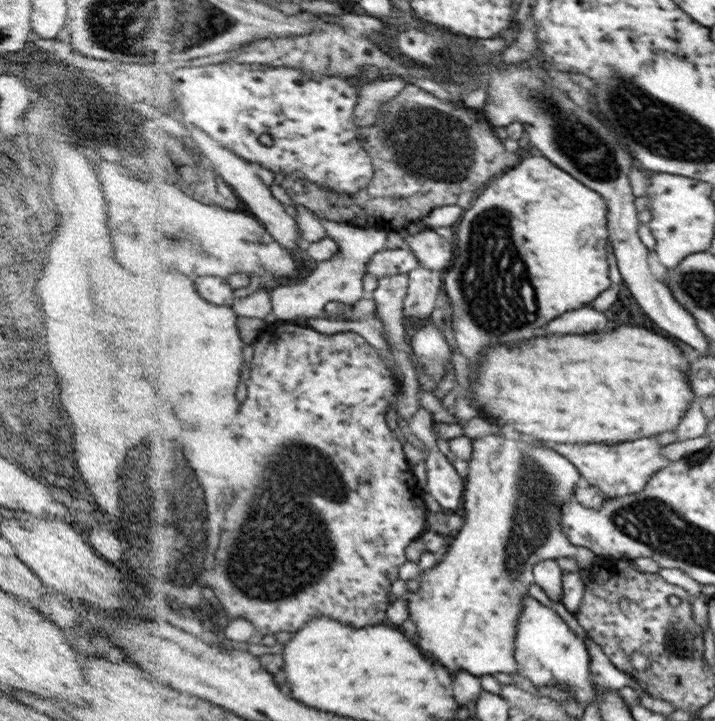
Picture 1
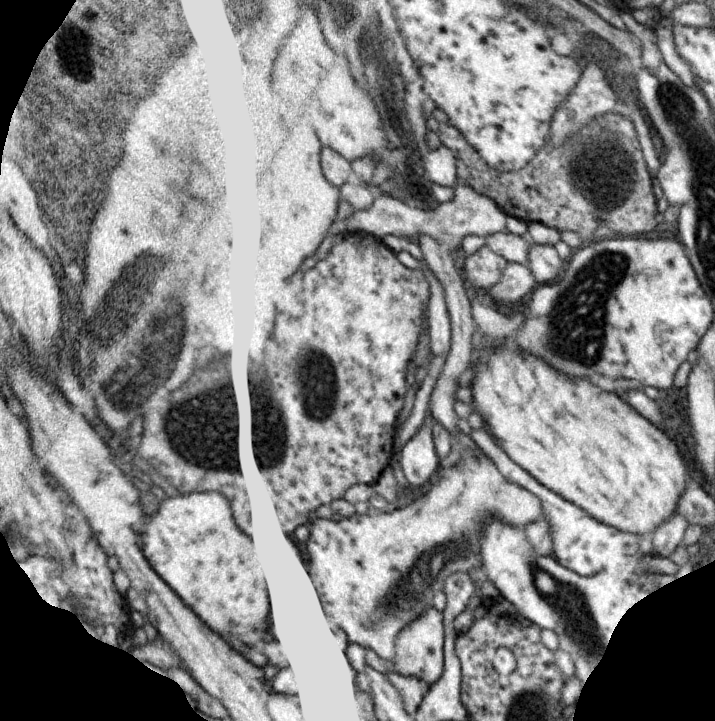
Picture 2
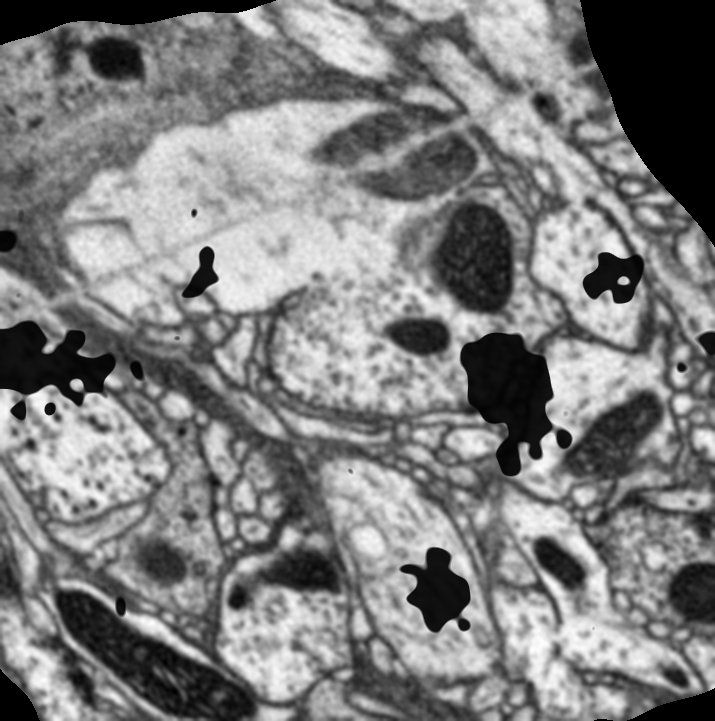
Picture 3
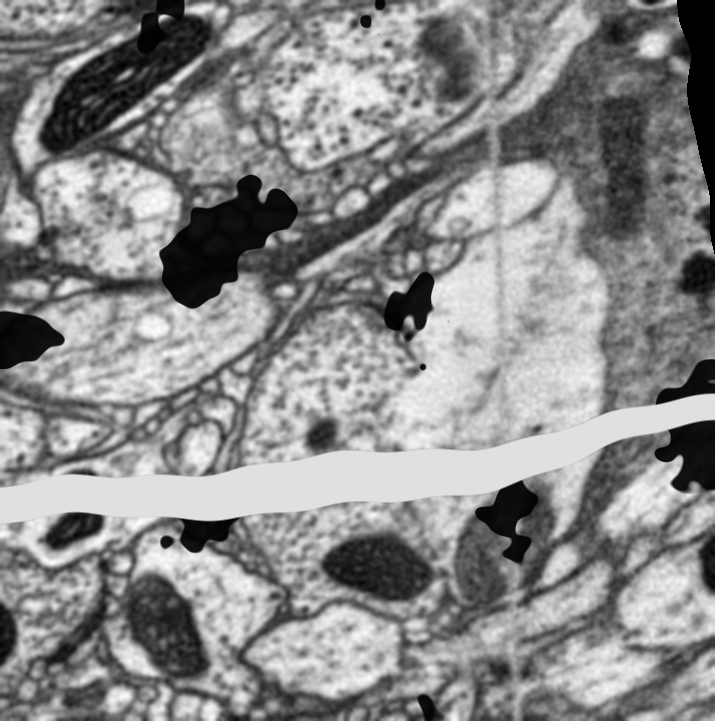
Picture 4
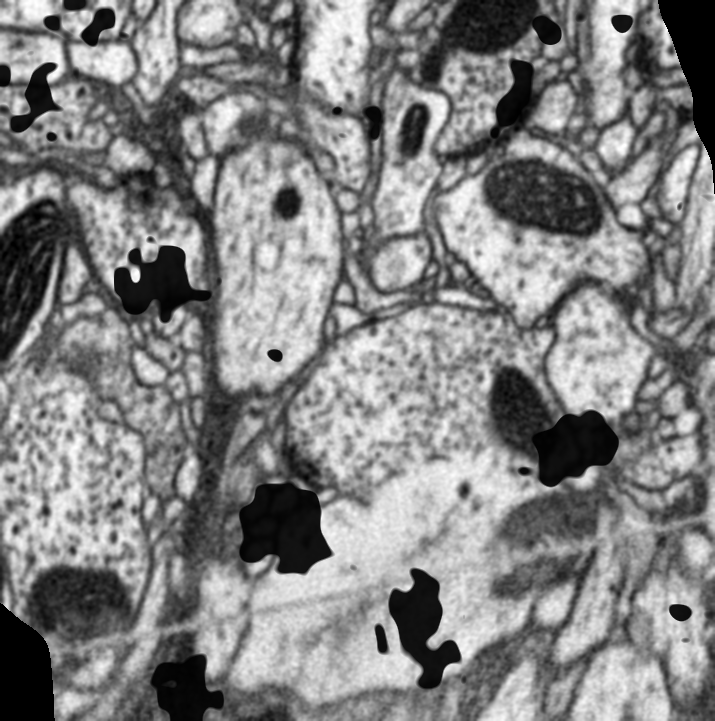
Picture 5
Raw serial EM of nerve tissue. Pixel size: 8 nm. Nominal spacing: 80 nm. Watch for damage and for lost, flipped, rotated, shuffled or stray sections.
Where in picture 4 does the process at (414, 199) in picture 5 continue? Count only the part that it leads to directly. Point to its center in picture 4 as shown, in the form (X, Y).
(55, 536)

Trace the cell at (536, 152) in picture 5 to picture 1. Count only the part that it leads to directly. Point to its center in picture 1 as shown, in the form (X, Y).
(466, 611)

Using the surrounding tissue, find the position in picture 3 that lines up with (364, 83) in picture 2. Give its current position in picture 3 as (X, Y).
(107, 322)

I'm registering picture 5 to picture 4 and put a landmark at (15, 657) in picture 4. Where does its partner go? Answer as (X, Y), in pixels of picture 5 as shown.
(529, 45)

